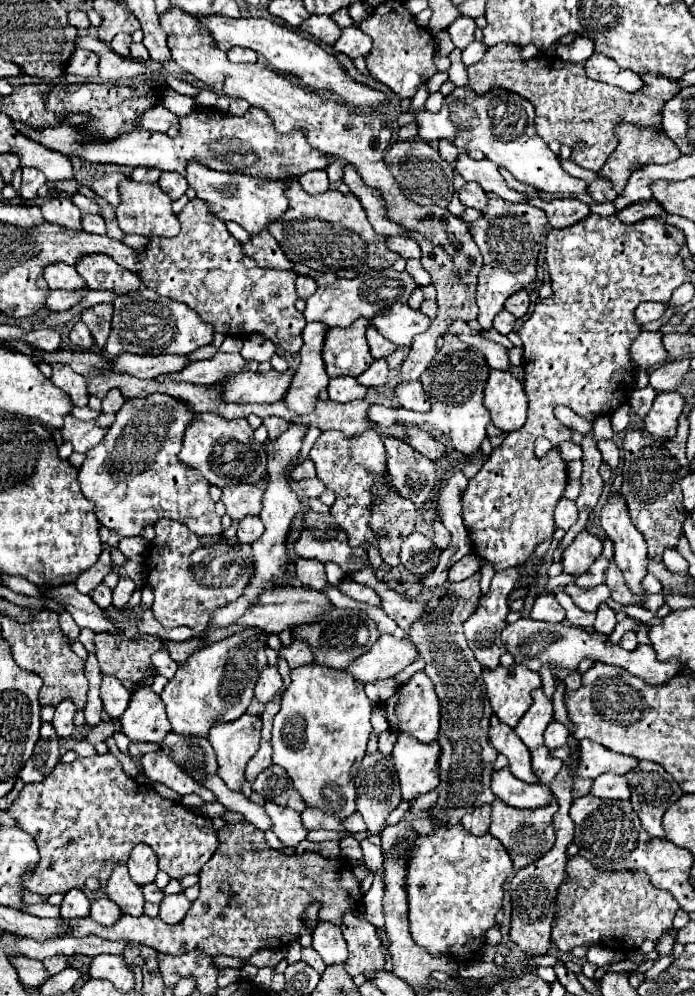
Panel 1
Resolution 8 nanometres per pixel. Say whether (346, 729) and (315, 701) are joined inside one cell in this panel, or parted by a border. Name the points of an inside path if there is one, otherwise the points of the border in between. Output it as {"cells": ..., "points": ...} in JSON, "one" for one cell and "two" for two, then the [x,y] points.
{"cells":"one","points":[[335,715]]}

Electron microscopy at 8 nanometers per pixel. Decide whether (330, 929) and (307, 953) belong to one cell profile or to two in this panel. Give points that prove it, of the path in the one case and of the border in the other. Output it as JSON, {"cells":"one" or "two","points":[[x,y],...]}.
{"cells":"two","points":[[311,947],[314,948],[316,952],[318,952],[320,958],[322,958],[323,963],[326,964],[327,967]]}

